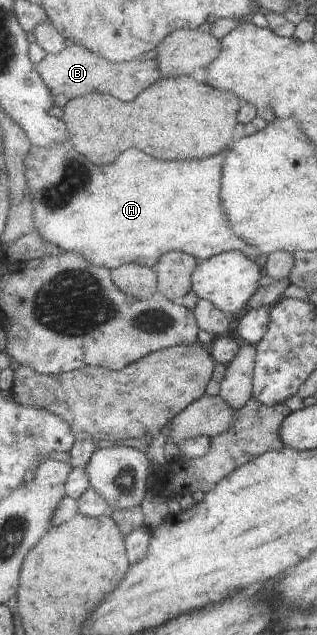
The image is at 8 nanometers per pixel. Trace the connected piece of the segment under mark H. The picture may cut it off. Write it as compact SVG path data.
M72 142L66 146L54 144L52 148L32 145L23 160L16 162L23 167L24 198L32 203L34 230L40 230L48 242L56 244L64 252L84 252L92 258L92 262L110 270L128 262L154 268L164 254L172 251L191 254L200 261L234 250L254 262L260 258L256 246L232 232L222 206L222 164L226 162L230 150L212 158L180 162L160 162L140 150L128 150L128 154L122 154L112 166L96 166L74 148Z

